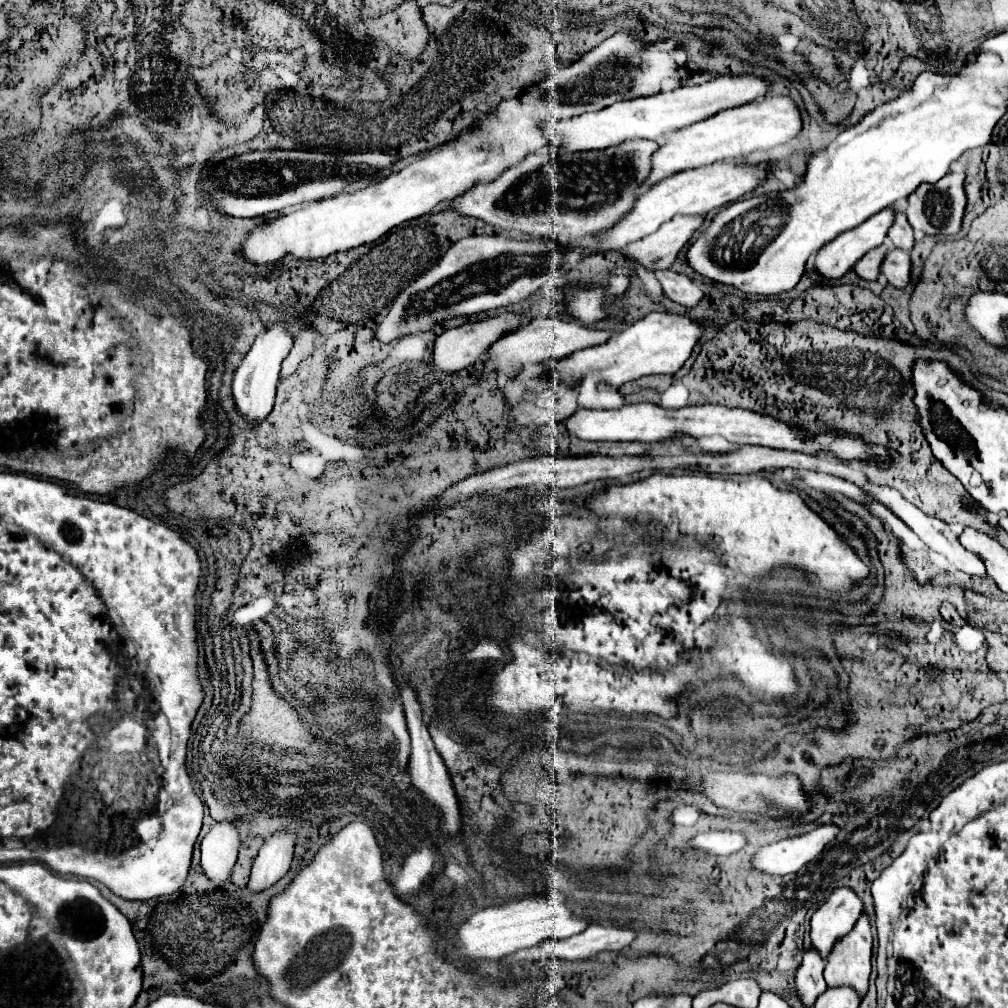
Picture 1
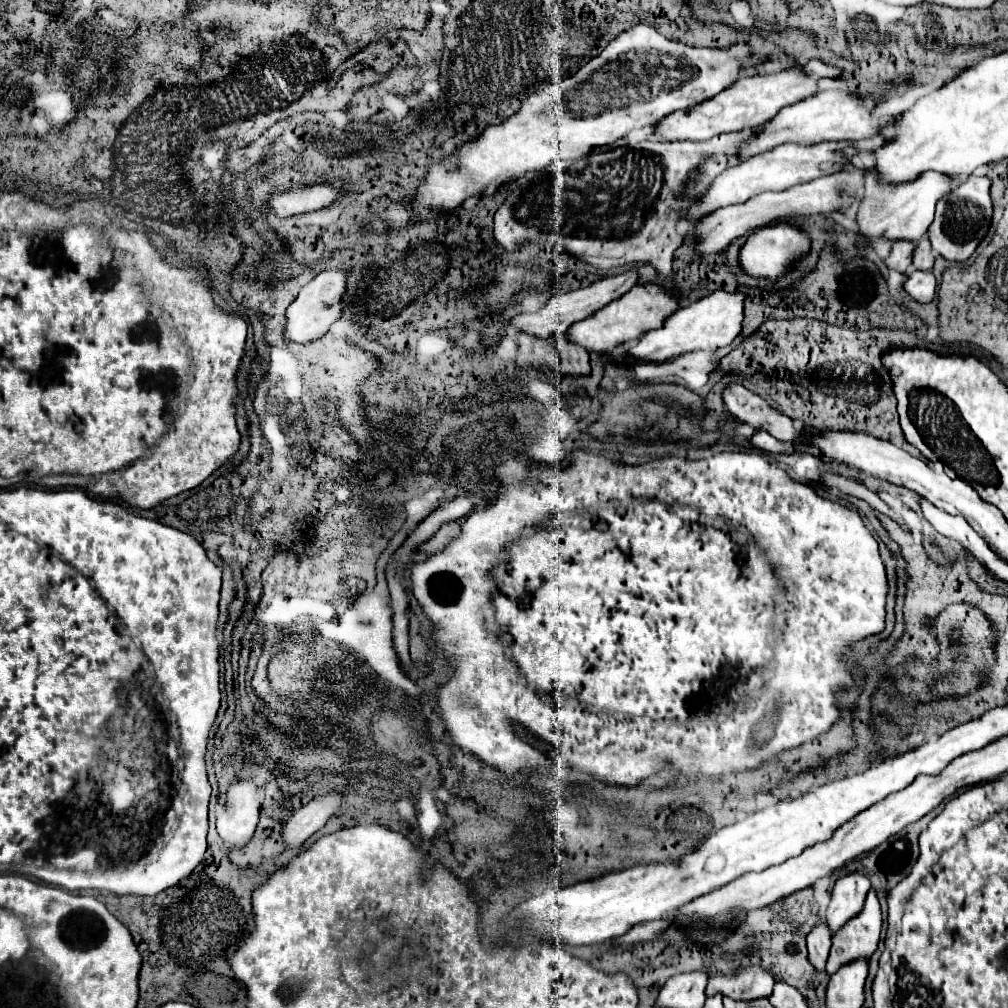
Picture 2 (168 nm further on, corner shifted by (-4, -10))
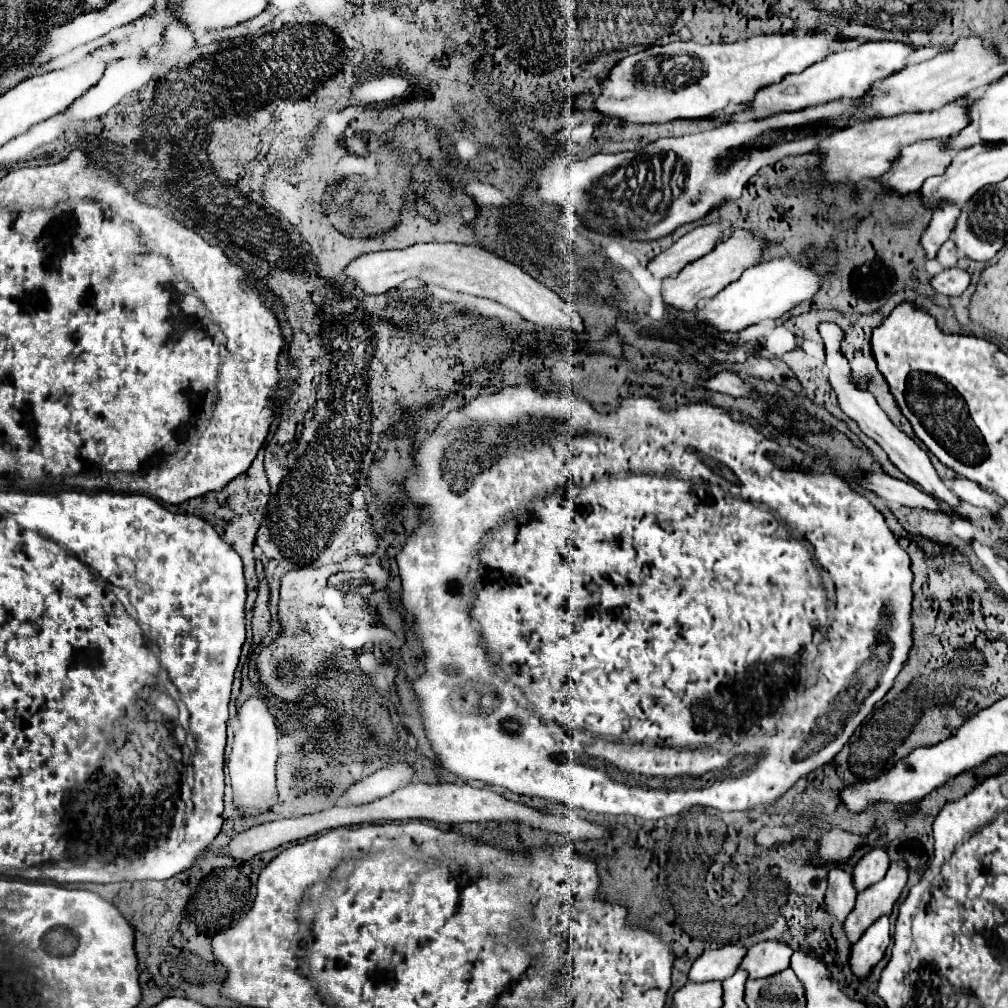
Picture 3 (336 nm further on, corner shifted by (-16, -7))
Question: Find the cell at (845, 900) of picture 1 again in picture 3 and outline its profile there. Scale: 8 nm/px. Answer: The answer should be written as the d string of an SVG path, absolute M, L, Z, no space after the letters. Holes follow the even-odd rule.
M874 849L868 851L852 869L852 881L856 891L864 891L864 887L872 887L872 883L878 883L880 879L884 879L886 871L888 871L888 855L886 849Z

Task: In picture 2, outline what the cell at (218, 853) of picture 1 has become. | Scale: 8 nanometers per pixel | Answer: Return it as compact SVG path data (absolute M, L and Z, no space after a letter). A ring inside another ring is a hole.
M238 778L228 786L226 802L216 818L218 834L226 846L244 846L258 824L260 788L250 778Z

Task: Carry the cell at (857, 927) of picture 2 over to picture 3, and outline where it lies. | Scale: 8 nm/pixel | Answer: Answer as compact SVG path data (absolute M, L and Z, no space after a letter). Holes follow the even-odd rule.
M904 861L890 863L886 877L856 897L856 907L850 911L844 923L844 933L848 935L848 941L852 945L860 939L860 935L864 935L864 931L872 923L876 923L876 919L880 919L880 915L892 913L892 905L900 897L906 879L908 879L906 863Z

